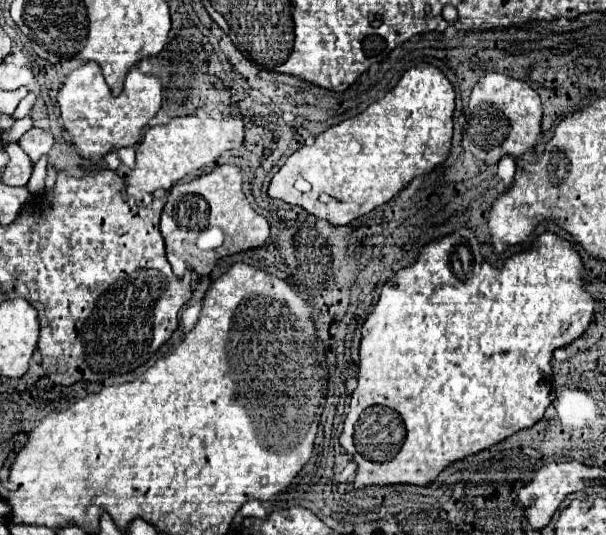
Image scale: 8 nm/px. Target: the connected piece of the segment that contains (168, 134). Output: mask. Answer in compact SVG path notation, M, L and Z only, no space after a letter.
M177 116L169 124L147 128L143 140L135 146L137 160L135 168L127 176L127 194L141 200L143 192L155 192L159 188L171 190L183 176L197 172L203 166L215 164L221 152L241 146L243 142L243 120L235 118L213 118L213 116Z

